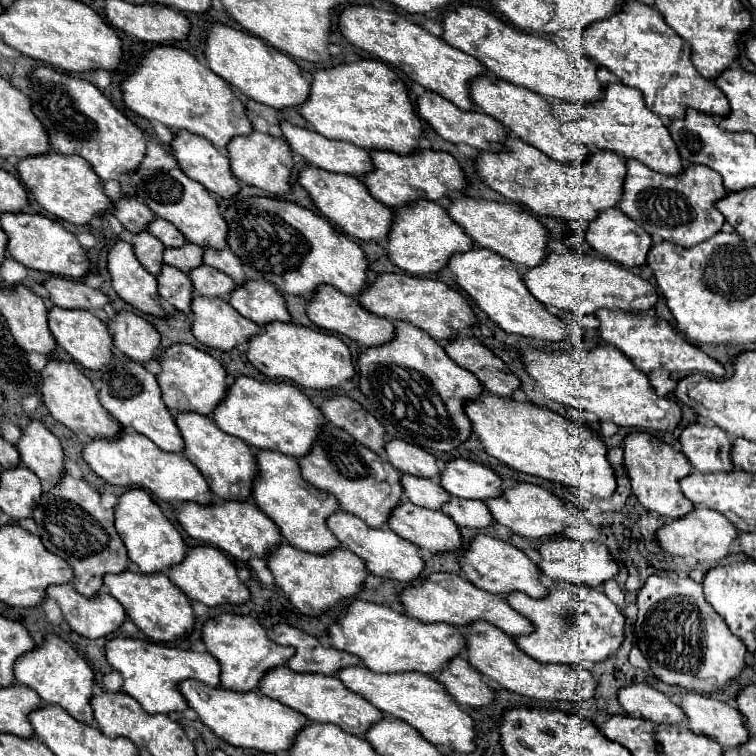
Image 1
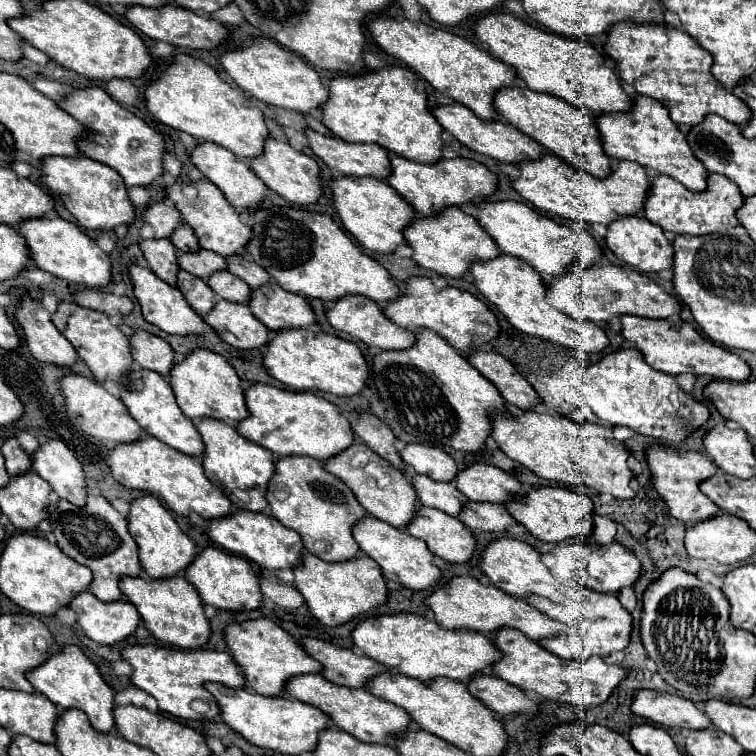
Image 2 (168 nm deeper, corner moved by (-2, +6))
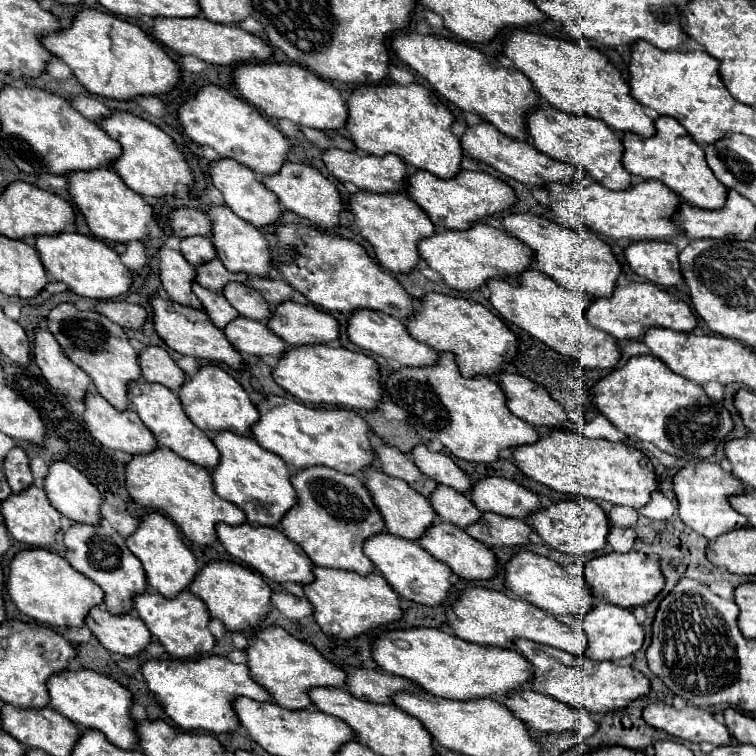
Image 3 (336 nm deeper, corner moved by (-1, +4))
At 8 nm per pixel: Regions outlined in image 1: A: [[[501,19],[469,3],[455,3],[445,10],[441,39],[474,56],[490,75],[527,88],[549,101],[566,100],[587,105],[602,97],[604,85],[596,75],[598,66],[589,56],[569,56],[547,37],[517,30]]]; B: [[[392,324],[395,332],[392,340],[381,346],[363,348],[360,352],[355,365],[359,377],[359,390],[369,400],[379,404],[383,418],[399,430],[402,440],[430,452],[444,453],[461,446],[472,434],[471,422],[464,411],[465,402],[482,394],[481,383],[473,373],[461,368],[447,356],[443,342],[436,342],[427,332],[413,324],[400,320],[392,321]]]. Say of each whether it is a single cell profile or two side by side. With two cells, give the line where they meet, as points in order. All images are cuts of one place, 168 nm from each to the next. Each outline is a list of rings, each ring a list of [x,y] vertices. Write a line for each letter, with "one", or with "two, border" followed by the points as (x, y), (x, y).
A: one
B: one

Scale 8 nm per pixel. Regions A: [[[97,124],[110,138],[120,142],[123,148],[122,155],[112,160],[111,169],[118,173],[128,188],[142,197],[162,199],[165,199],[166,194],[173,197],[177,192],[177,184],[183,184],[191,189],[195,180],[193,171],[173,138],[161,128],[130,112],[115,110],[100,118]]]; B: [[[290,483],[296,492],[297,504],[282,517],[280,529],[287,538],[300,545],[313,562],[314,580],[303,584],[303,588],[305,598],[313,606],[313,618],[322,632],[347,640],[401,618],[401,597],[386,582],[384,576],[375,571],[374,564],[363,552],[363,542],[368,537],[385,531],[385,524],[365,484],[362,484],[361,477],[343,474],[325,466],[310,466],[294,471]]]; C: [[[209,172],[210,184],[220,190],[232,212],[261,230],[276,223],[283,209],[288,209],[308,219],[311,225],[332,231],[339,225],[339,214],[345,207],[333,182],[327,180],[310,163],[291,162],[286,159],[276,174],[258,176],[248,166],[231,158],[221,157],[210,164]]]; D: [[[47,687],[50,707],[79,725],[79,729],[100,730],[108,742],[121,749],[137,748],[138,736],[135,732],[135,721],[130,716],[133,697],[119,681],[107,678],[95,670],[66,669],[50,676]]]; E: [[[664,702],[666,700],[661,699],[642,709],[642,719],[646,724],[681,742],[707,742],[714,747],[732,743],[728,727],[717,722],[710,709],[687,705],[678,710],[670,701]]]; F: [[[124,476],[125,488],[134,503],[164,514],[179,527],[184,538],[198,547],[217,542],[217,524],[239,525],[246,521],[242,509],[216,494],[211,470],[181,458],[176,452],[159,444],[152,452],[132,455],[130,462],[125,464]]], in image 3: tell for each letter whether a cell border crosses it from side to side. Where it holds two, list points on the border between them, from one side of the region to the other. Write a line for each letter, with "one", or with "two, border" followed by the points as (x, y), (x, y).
A: one
B: two, border (314, 566), (350, 569), (361, 574), (374, 571)
C: two, border (260, 176), (259, 180), (276, 196), (283, 208)
D: one
E: one
F: one

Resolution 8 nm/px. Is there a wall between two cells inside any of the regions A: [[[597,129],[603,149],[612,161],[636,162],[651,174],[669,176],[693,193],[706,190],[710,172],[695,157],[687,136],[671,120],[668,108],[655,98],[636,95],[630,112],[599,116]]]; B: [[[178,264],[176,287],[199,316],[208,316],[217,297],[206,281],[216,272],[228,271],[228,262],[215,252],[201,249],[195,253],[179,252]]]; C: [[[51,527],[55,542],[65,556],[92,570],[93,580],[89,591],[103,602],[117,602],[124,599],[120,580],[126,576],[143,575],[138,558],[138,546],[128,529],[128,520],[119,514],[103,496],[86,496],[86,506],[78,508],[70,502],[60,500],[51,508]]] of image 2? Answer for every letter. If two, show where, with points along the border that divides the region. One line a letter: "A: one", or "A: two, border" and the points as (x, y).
A: one
B: two, border (180, 269), (193, 274), (206, 280)
C: one

